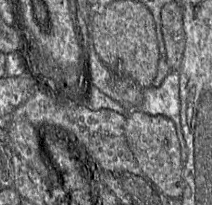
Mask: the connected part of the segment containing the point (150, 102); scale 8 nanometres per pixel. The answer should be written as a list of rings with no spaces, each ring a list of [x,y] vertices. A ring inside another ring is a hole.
[[[171,71],[159,87],[143,89],[143,101],[136,109],[149,115],[166,116],[174,122],[181,148],[181,161],[185,164],[187,148],[181,126],[179,81],[179,72]]]

